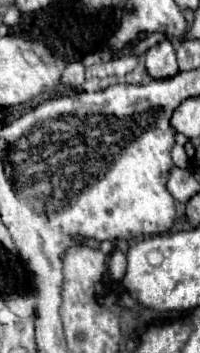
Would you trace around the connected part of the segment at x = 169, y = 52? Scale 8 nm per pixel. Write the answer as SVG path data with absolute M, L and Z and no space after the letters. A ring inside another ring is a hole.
M162 40L146 52L146 70L152 78L170 78L178 72L176 52L170 40Z

